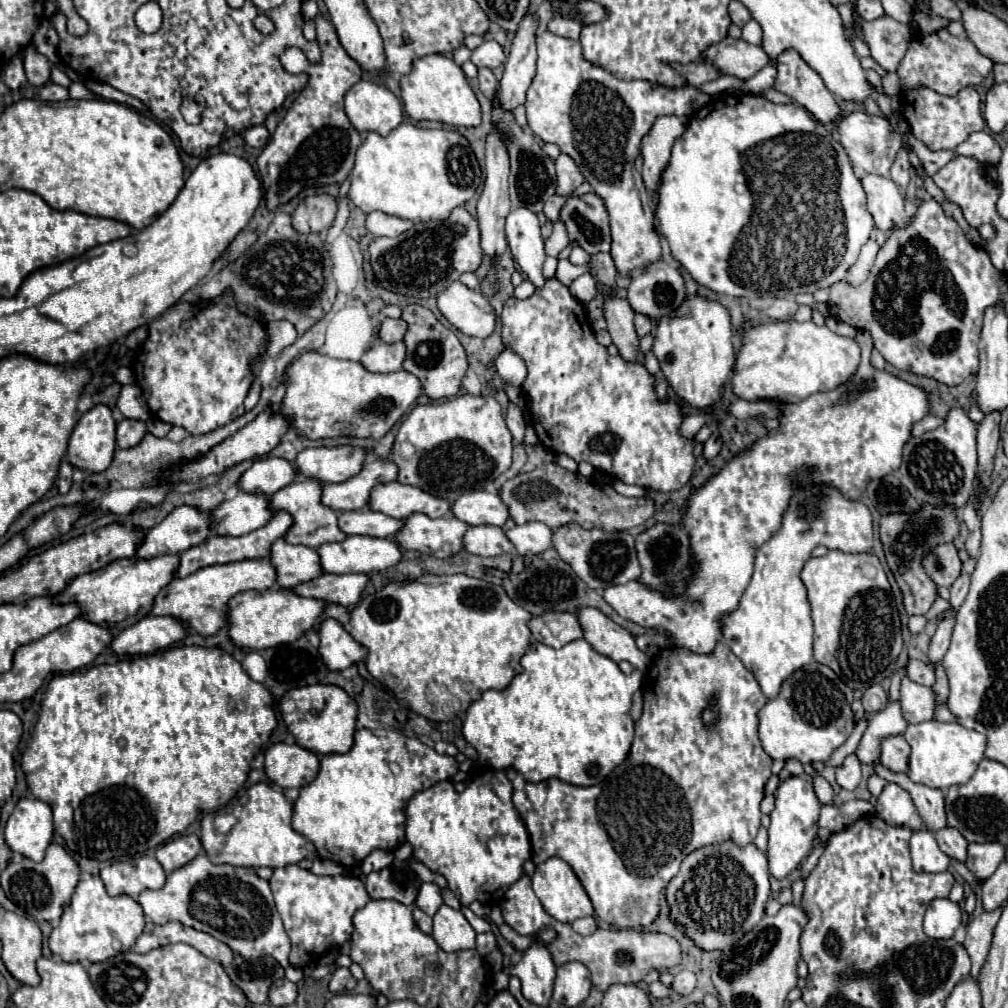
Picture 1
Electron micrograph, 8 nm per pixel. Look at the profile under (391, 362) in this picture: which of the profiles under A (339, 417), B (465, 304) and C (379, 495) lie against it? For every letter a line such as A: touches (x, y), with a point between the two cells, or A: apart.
A: touches (378, 372)
B: apart
C: apart

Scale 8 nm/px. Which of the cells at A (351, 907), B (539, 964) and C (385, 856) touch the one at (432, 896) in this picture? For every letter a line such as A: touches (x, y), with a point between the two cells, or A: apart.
A: apart
B: apart
C: apart

